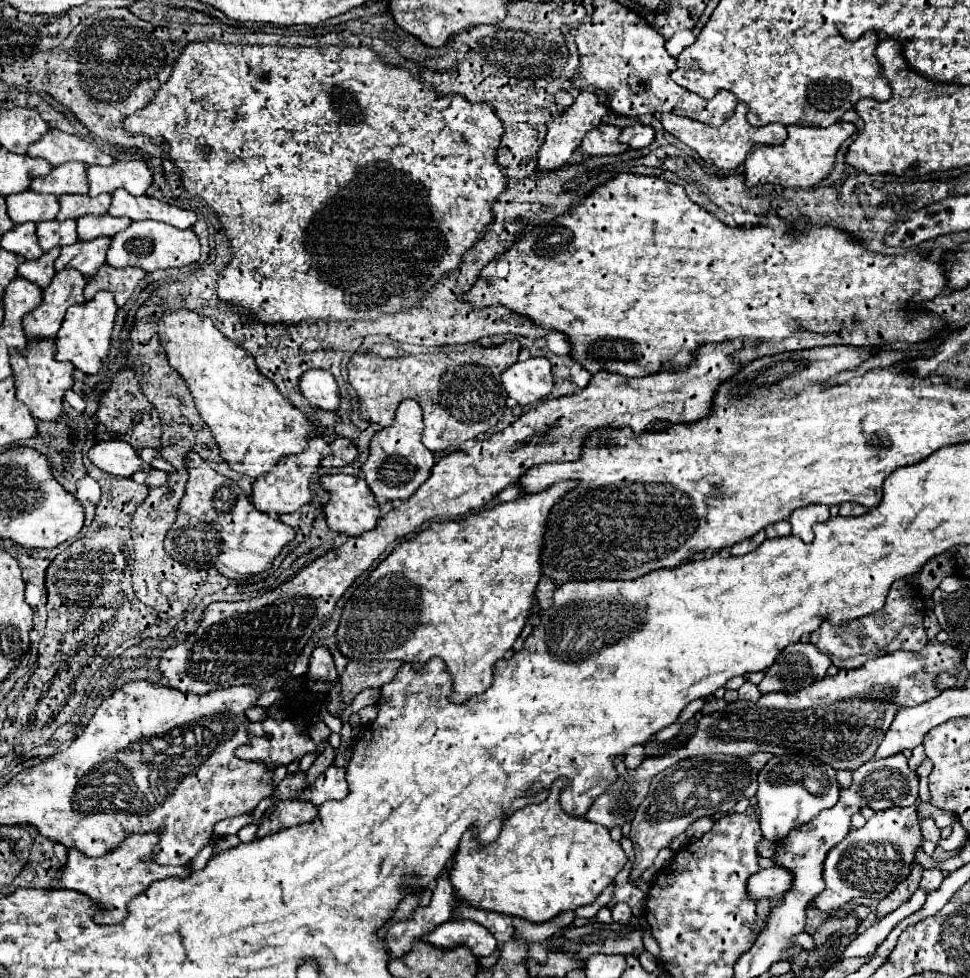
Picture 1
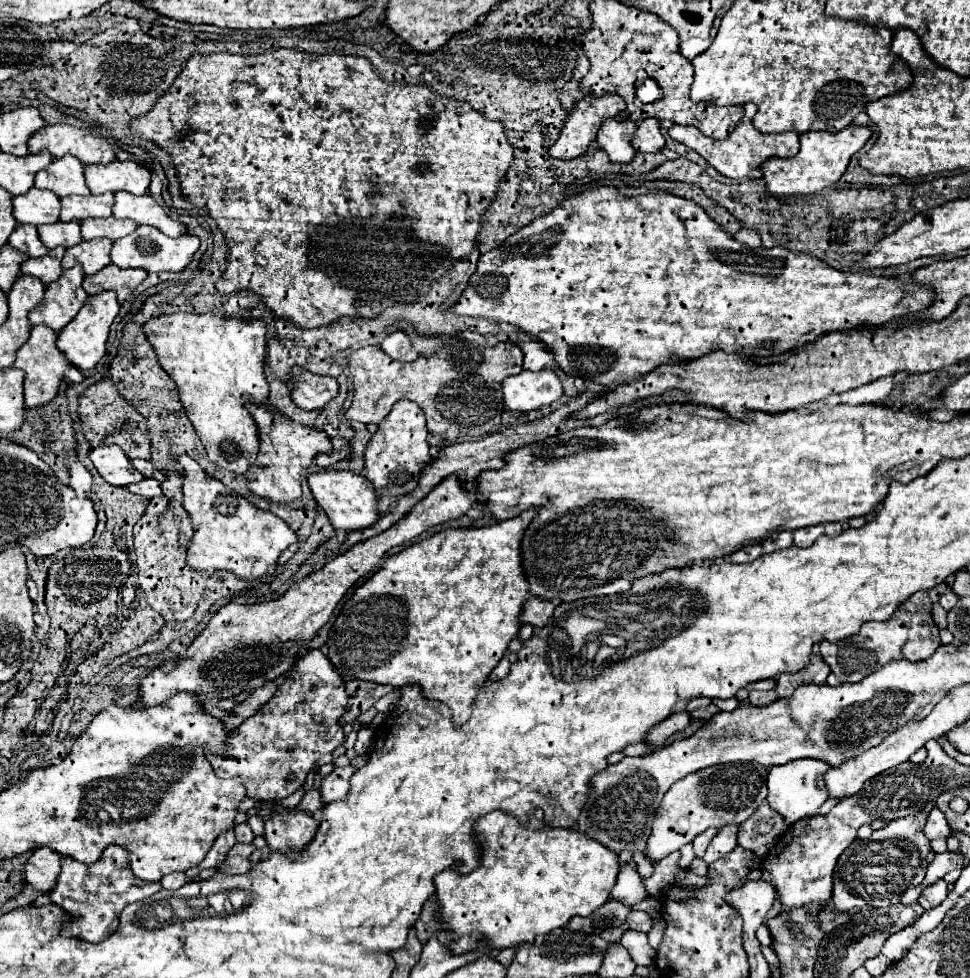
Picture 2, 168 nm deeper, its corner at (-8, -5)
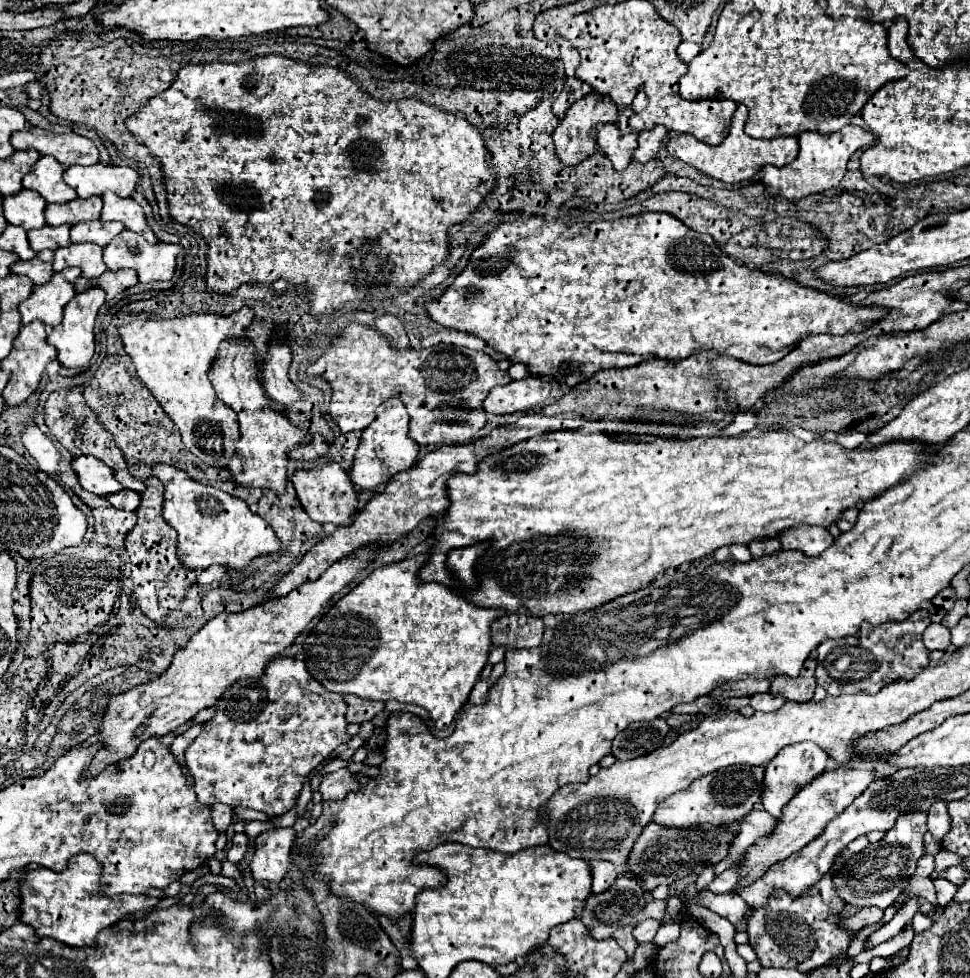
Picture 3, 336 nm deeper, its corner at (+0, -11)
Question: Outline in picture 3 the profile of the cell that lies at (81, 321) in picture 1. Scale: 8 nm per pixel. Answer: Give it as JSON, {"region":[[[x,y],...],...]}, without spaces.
{"region":[[[88,288],[86,292],[76,294],[64,308],[64,320],[60,326],[56,326],[50,336],[48,336],[48,344],[52,344],[58,350],[58,362],[66,368],[82,368],[86,366],[92,356],[94,356],[94,324],[96,324],[96,316],[100,306],[104,304],[104,290],[100,288]]]}

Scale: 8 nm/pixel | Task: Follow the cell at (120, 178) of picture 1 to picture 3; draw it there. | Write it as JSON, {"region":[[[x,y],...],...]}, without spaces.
{"region":[[[92,164],[92,166],[72,166],[64,172],[64,182],[70,184],[78,198],[102,196],[112,190],[120,198],[128,198],[138,182],[138,172],[128,166],[112,164]]]}

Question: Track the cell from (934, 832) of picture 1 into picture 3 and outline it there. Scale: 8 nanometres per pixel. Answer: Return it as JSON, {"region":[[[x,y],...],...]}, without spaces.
{"region":[[[938,802],[928,810],[928,822],[926,824],[928,824],[928,832],[940,842],[950,828],[950,816],[948,816],[944,802]]]}

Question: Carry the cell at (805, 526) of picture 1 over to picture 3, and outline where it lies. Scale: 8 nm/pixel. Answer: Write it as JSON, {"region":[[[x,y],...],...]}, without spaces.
{"region":[[[798,526],[780,534],[782,550],[800,550],[808,556],[822,554],[828,546],[832,546],[832,542],[832,534],[822,526]]]}

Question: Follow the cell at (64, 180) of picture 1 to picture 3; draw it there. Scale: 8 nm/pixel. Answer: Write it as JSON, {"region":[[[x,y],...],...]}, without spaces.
{"region":[[[42,156],[32,170],[24,176],[22,186],[28,190],[34,190],[42,194],[46,202],[56,202],[56,204],[66,204],[76,198],[76,192],[64,182],[62,178],[64,168],[62,164],[52,158],[52,156]]]}

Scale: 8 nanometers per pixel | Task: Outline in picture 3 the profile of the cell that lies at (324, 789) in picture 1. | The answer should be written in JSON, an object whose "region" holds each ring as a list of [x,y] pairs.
{"region":[[[340,768],[322,776],[320,794],[324,800],[342,800],[352,790],[358,790],[358,780],[348,768]]]}

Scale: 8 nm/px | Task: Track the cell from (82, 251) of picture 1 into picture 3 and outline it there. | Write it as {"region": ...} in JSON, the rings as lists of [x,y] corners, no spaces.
{"region":[[[70,244],[54,252],[54,272],[60,272],[68,266],[78,266],[84,278],[96,278],[106,272],[102,262],[102,248],[96,244]]]}

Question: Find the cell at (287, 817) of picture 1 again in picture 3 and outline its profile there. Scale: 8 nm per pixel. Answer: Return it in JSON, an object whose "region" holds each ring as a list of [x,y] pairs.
{"region":[[[272,828],[268,832],[262,832],[256,838],[256,852],[254,852],[254,858],[250,862],[250,870],[252,870],[254,880],[256,882],[266,880],[268,884],[280,884],[288,872],[294,842],[296,842],[296,830],[294,828]]]}

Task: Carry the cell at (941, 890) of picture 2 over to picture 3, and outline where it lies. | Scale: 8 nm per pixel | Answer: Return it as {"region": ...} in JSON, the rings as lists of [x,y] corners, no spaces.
{"region":[[[914,896],[914,898],[908,898],[900,908],[898,908],[898,912],[894,914],[894,918],[888,922],[888,924],[884,924],[882,928],[878,928],[872,936],[870,936],[870,948],[874,948],[876,944],[880,944],[880,942],[884,942],[884,940],[888,940],[888,938],[892,938],[892,936],[896,936],[904,926],[908,926],[910,924],[910,920],[914,918],[914,914],[920,910],[920,904],[918,904],[918,896]]]}

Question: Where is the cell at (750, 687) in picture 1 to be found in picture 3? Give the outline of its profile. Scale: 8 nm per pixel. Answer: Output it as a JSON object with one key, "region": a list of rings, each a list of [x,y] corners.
{"region":[[[770,692],[750,696],[750,706],[752,706],[754,710],[760,710],[760,712],[772,712],[772,710],[780,708],[784,702],[786,702],[784,698],[774,696],[774,694],[770,694]]]}

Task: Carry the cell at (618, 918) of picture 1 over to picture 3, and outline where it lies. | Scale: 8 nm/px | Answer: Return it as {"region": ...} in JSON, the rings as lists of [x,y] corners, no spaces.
{"region":[[[642,920],[640,924],[634,926],[632,936],[634,936],[640,944],[642,944],[642,942],[652,942],[652,938],[654,938],[658,926],[660,926],[658,920]]]}

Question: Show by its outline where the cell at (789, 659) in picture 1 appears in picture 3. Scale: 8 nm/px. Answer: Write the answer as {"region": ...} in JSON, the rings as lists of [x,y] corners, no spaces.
{"region":[[[808,658],[798,678],[784,678],[784,676],[774,678],[770,684],[770,692],[780,694],[790,702],[808,702],[812,700],[814,688],[816,688],[814,670],[816,670],[816,660]]]}

